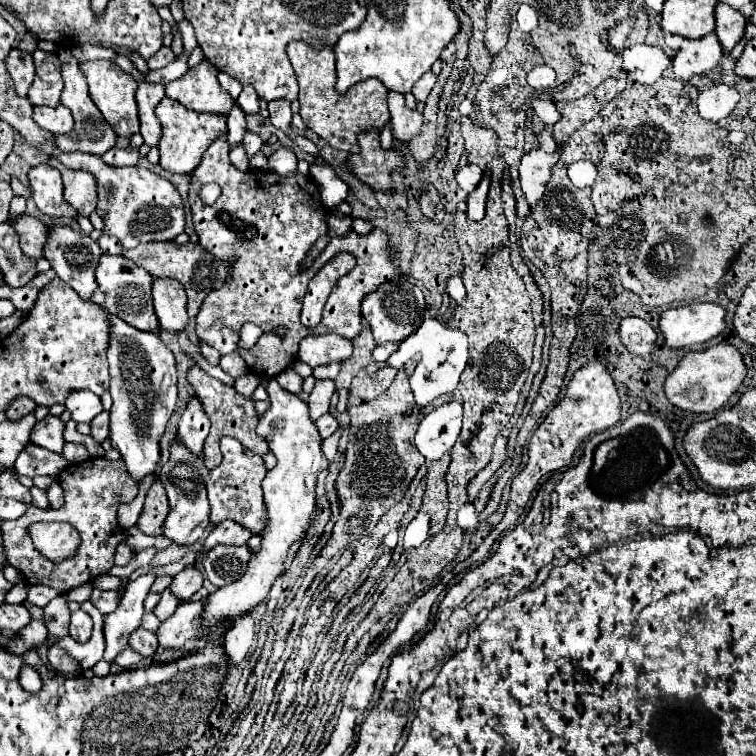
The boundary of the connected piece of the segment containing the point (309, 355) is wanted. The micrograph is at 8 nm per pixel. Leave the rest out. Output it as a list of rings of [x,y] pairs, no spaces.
[[[307,335],[299,343],[297,359],[309,367],[319,367],[333,361],[345,361],[351,353],[353,343],[341,335]]]

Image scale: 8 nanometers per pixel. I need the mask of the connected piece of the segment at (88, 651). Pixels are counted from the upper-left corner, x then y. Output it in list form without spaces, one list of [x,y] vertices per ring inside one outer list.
[[[89,601],[81,603],[81,609],[83,609],[85,613],[89,613],[91,619],[93,619],[93,635],[91,635],[91,639],[81,645],[81,643],[73,641],[71,637],[63,637],[61,639],[59,638],[57,643],[59,643],[73,659],[77,659],[81,671],[85,671],[85,669],[91,669],[99,659],[103,659],[105,639],[103,639],[103,615],[101,615],[101,613],[93,607],[93,603],[89,603]]]

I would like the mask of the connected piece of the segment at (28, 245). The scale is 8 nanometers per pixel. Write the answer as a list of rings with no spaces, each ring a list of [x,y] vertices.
[[[27,213],[13,219],[11,225],[15,227],[15,231],[19,235],[21,251],[27,257],[41,259],[43,257],[43,245],[45,245],[45,239],[47,239],[47,227],[39,219],[35,219]]]

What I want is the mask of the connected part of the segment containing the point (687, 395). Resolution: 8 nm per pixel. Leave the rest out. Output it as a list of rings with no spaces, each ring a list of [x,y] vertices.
[[[727,343],[713,345],[705,351],[693,351],[687,353],[681,363],[675,367],[675,371],[665,381],[665,395],[667,399],[689,413],[713,413],[721,409],[729,397],[737,391],[737,387],[743,383],[747,375],[747,367],[741,359],[741,353]]]

